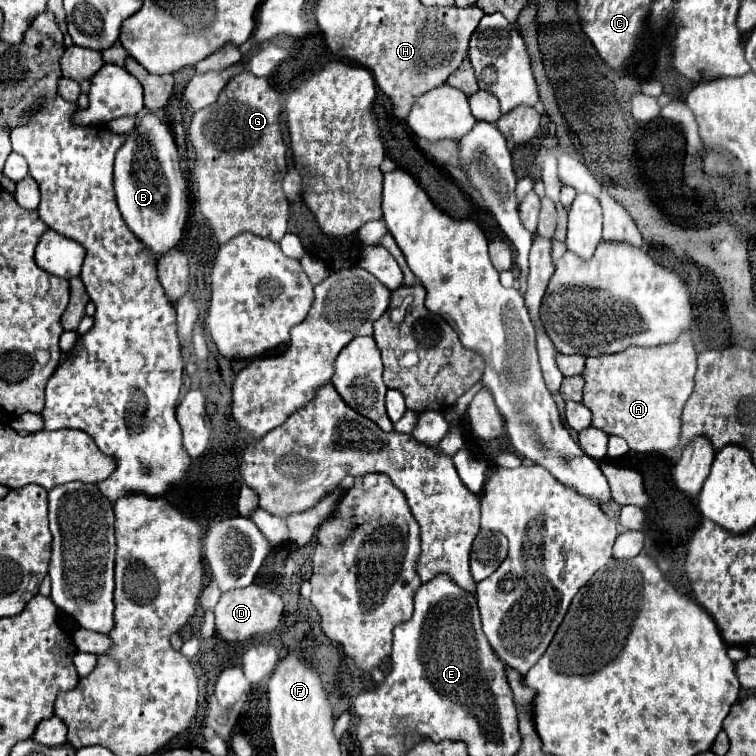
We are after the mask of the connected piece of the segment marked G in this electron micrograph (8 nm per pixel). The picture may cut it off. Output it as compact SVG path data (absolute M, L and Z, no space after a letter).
M250 71L236 75L220 93L218 101L202 111L196 111L190 123L190 141L196 149L194 181L198 189L198 205L202 215L210 221L214 237L220 245L238 233L250 231L270 241L280 241L286 235L288 225L288 201L282 193L282 177L286 171L286 147L278 127L280 101L278 93L262 77Z

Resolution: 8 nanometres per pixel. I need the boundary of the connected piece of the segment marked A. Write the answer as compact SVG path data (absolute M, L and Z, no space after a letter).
M692 333L682 335L676 343L658 347L628 347L614 355L588 357L582 371L584 399L582 403L592 411L592 425L608 435L626 439L628 447L636 453L666 453L682 447L682 409L694 389L696 351L692 345Z

